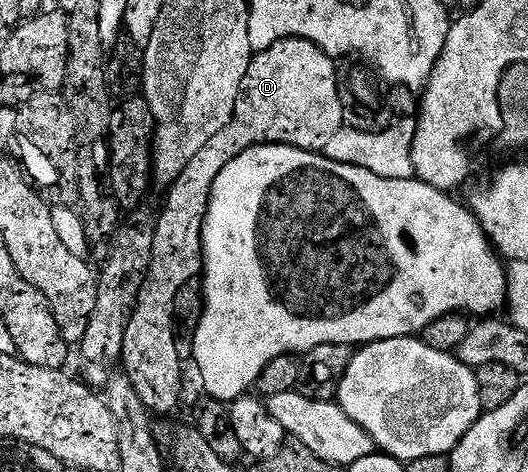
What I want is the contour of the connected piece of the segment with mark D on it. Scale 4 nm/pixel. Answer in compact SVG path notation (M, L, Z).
M282 38L268 50L260 50L254 55L249 64L249 72L245 72L245 80L241 84L241 92L237 100L237 108L233 112L233 120L189 160L185 172L170 187L167 203L164 204L164 214L158 215L153 236L153 252L151 253L151 267L147 273L135 310L127 325L123 337L122 369L128 380L137 388L137 396L146 404L152 415L171 414L179 406L179 397L183 394L183 366L184 359L177 356L175 343L175 313L173 304L177 292L181 292L181 284L185 280L200 277L203 269L203 220L207 217L211 189L221 176L225 164L250 146L293 146L302 150L326 151L329 140L337 136L339 130L344 129L343 95L341 93L341 74L335 71L336 59L327 54L317 44L304 38Z

